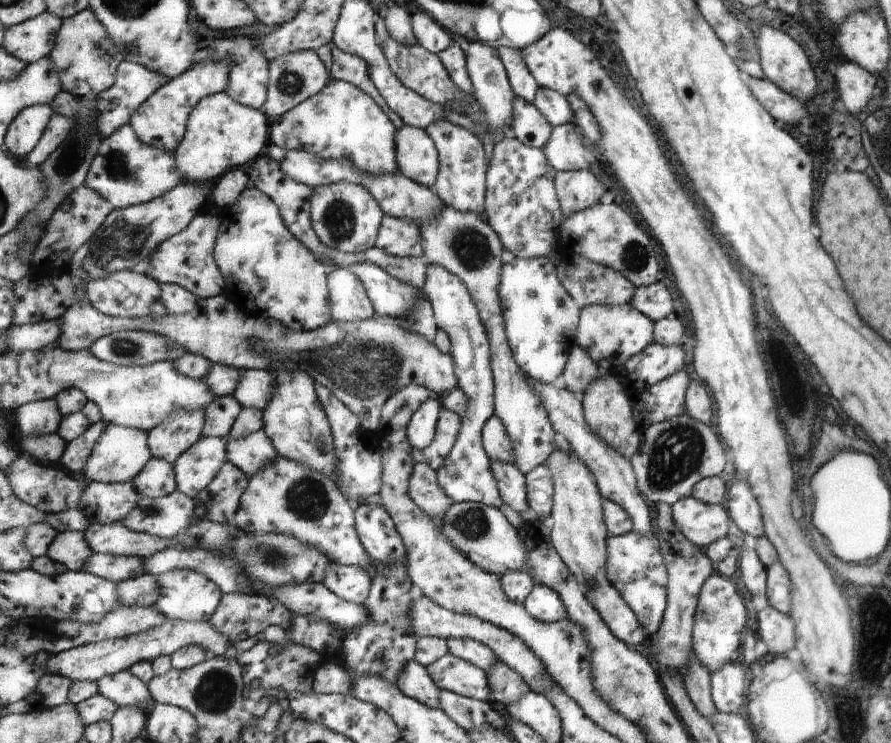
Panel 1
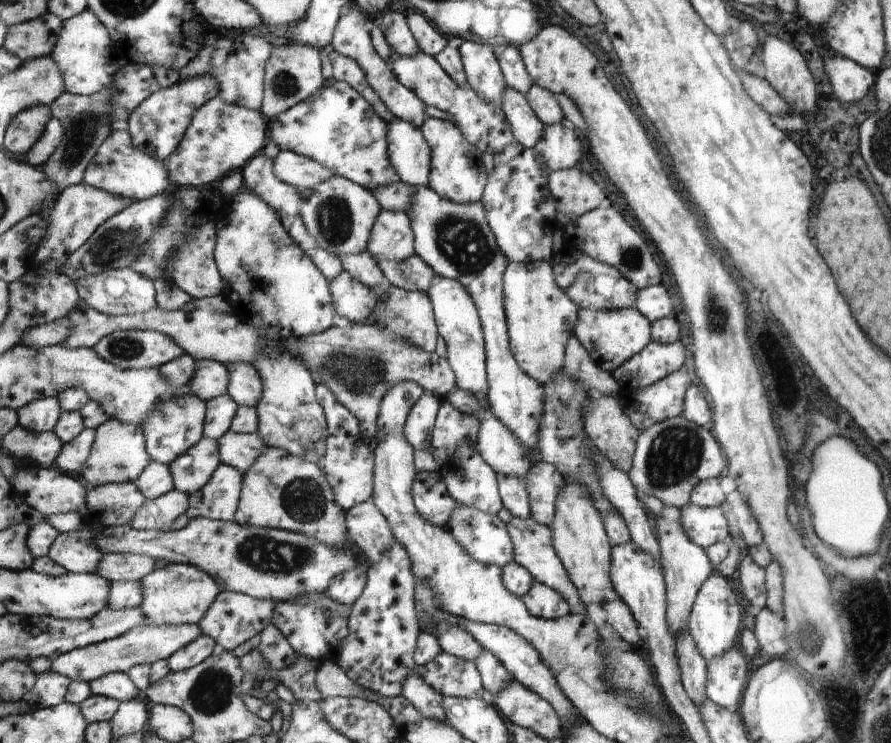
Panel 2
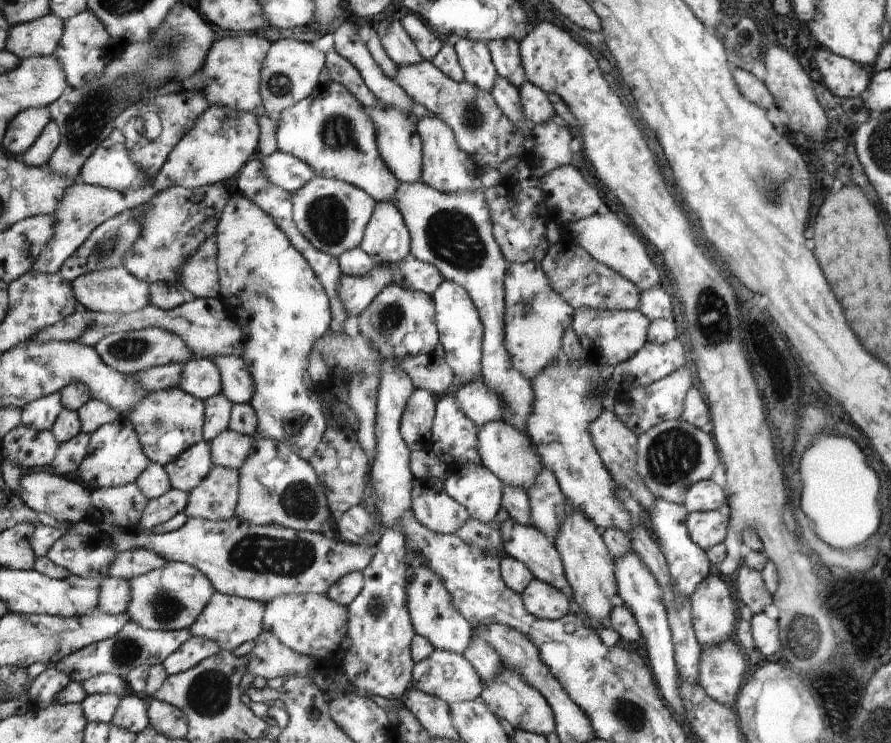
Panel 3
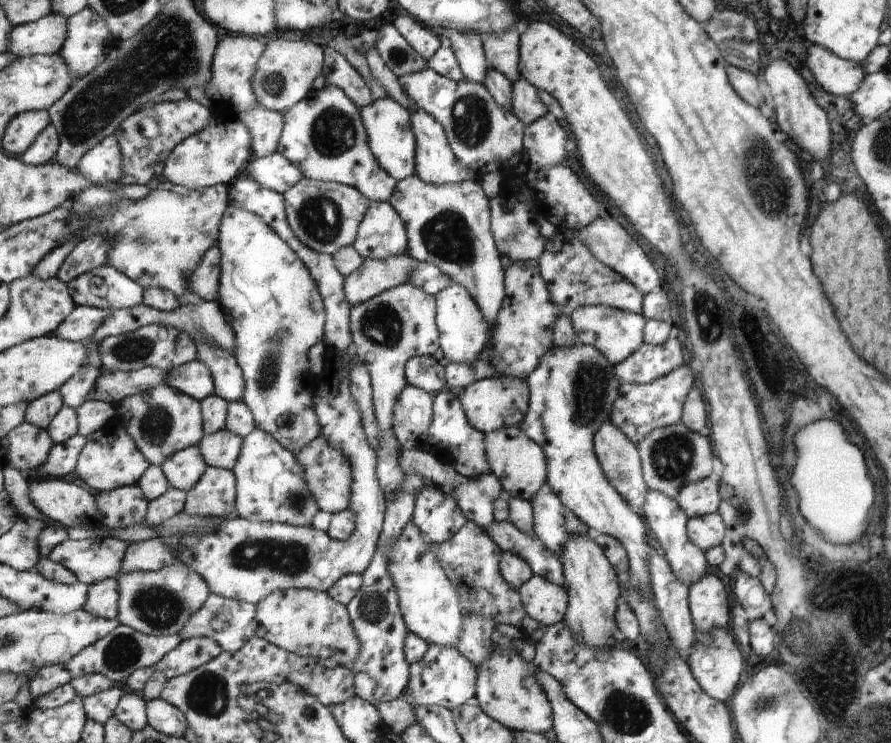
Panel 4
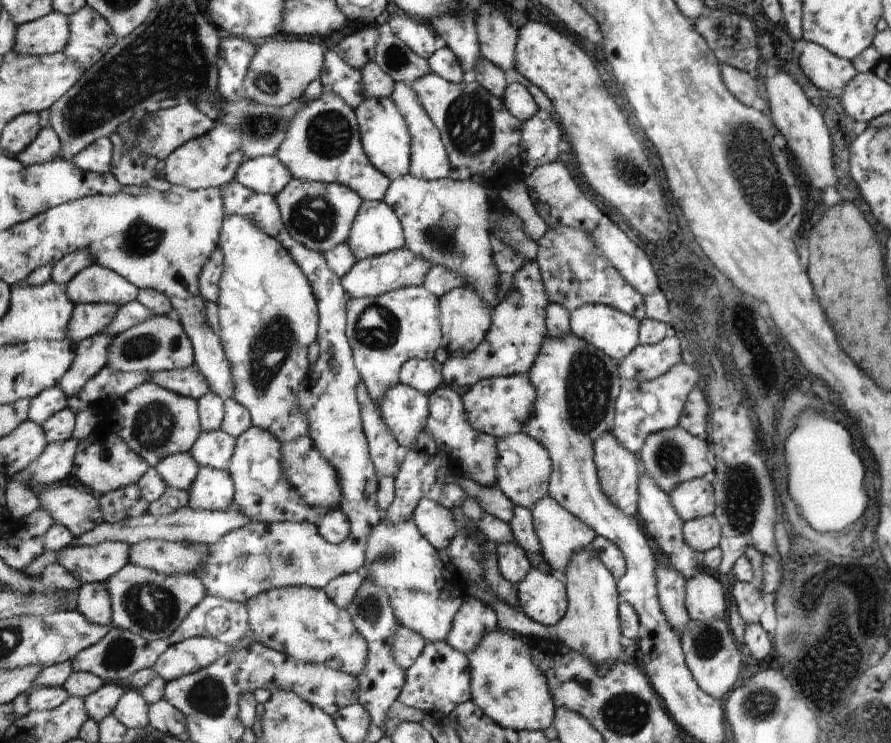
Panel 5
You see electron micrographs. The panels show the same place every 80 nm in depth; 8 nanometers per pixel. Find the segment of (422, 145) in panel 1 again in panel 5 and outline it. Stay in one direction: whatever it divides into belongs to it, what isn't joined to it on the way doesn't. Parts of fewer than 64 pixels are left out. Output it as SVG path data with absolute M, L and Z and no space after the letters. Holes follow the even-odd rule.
M390 97L366 99L354 109L362 148L374 168L391 181L408 175L412 160L412 136L408 124Z

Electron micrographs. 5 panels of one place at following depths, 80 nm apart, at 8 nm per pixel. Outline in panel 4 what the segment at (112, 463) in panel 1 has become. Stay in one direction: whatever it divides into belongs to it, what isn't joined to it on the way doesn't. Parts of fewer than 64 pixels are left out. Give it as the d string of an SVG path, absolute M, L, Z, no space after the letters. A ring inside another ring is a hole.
M103 426L85 438L85 445L82 452L79 452L75 471L90 488L101 493L139 484L141 476L149 467L149 461L133 441L133 437L124 432L124 428L116 428L112 432Z

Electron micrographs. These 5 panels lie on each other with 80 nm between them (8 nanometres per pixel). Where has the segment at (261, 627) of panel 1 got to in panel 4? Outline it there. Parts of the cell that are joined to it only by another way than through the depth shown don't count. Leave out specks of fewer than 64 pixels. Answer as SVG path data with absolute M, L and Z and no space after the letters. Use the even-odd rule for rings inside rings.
M210 593L209 598L205 600L204 606L200 611L196 611L190 616L181 628L178 636L182 639L208 637L220 644L224 651L236 652L246 642L256 636L258 626L256 612L257 605L254 603L240 602ZM224 614L226 614L226 618Z

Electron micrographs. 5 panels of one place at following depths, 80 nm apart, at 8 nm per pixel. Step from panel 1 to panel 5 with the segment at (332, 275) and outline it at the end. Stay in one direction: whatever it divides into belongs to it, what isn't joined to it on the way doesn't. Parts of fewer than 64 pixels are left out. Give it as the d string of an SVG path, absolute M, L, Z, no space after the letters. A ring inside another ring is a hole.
M405 246L398 251L390 251L379 257L370 257L356 261L350 270L341 277L341 284L349 298L375 297L402 287L422 287L425 276L428 275L432 264L429 260L415 255Z

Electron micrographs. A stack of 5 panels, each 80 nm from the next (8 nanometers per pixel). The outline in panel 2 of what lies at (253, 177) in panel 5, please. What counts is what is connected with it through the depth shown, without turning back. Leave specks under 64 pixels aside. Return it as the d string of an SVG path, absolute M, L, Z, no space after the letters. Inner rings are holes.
M281 150L272 160L277 177L300 191L336 175L336 172L319 165L318 161L292 151Z

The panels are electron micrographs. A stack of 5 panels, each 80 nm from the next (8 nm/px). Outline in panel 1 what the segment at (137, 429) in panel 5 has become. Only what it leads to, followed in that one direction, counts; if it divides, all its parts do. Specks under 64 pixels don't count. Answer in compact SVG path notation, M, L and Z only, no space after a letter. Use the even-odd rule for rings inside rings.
M205 409L197 411L174 411L148 432L152 456L172 464L190 446L204 437Z

